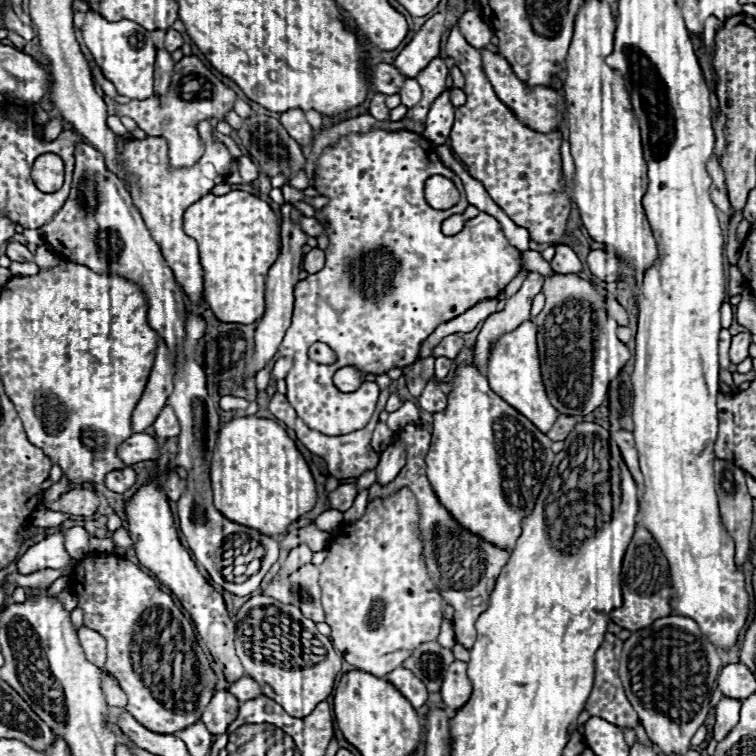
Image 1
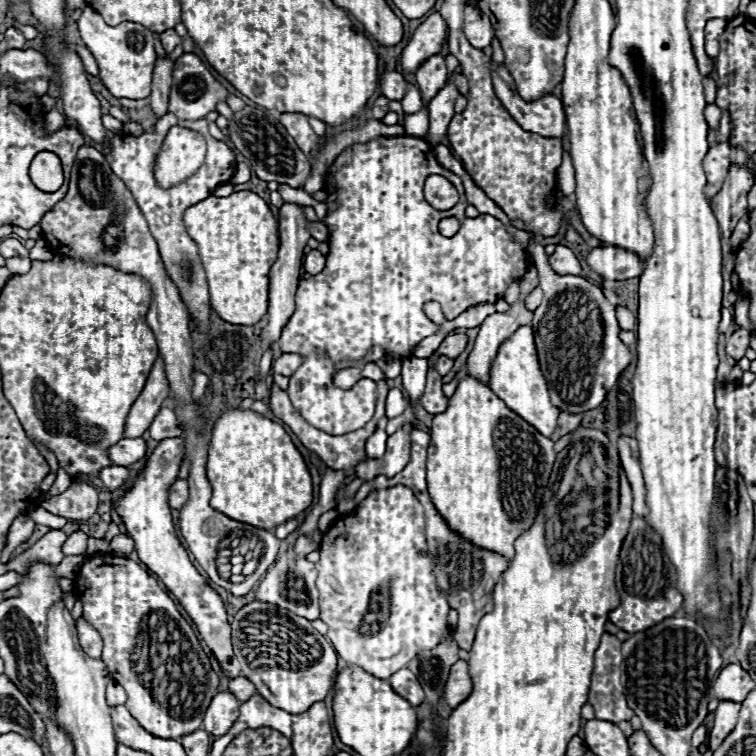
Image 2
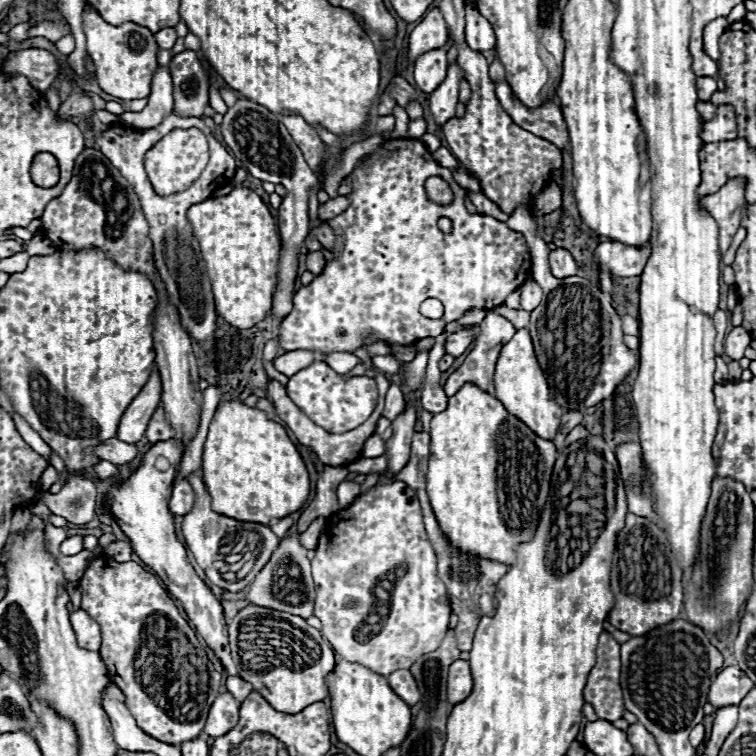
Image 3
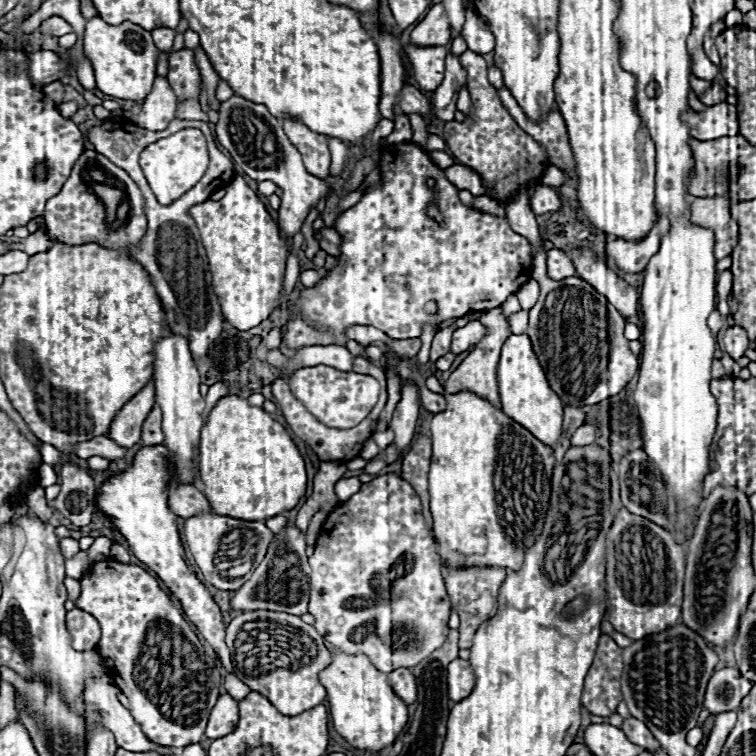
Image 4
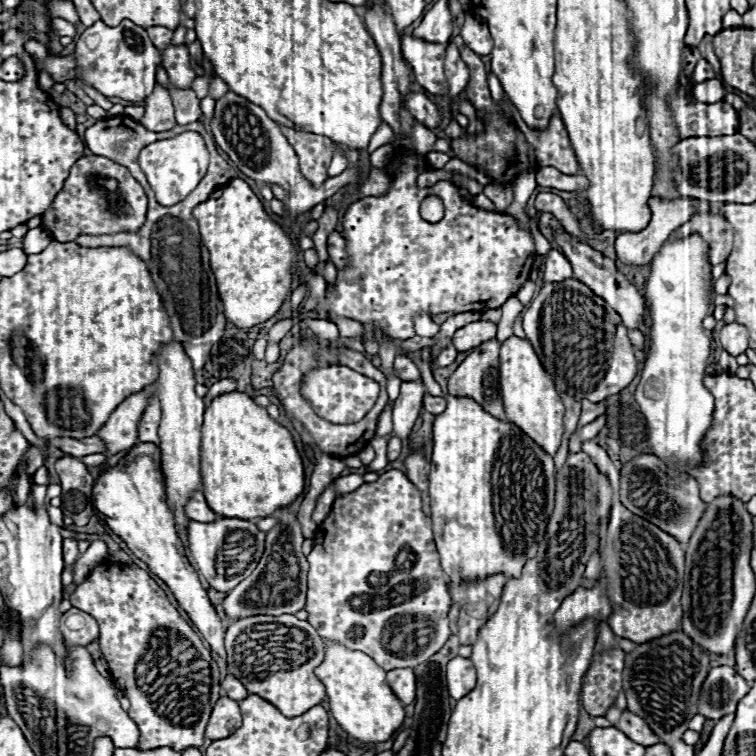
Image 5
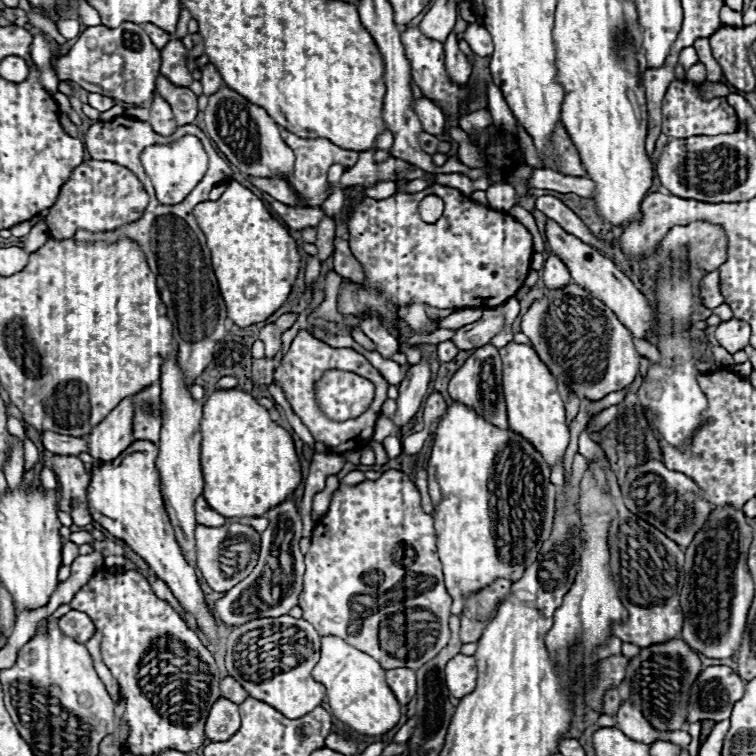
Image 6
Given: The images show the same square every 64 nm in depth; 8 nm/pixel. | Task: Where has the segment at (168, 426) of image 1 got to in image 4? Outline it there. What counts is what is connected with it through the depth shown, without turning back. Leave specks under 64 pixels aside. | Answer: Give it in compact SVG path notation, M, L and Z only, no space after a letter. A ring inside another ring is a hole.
M154 406L144 422L144 428L142 428L144 446L156 446L156 444L164 442L164 432L162 432L160 424L162 424L162 412L158 406Z

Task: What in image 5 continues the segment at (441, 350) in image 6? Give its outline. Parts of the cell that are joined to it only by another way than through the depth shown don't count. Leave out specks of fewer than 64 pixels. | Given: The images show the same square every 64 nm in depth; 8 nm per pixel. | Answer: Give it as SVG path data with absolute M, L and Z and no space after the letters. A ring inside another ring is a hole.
M450 344L448 348L444 348L444 350L440 352L440 356L436 358L436 364L438 364L438 368L446 368L448 364L452 364L452 362L456 360L456 354L458 354L458 352L454 350L454 346L452 346L452 344Z

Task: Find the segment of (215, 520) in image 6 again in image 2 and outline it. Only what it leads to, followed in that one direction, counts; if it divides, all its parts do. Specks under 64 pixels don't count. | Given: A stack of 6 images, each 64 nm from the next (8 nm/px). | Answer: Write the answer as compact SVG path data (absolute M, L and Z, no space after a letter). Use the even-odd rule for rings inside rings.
M178 478L168 490L168 498L170 498L170 506L180 510L188 500L188 484L186 484L186 480Z

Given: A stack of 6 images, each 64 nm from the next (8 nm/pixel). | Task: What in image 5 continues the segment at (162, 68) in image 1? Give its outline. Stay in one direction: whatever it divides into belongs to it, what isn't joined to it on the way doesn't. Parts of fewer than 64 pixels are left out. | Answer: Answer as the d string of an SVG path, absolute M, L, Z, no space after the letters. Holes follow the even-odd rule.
M160 84L154 86L154 92L146 98L144 116L138 122L152 132L170 130L176 124L174 104L172 104L172 96L170 96L168 88L164 88Z

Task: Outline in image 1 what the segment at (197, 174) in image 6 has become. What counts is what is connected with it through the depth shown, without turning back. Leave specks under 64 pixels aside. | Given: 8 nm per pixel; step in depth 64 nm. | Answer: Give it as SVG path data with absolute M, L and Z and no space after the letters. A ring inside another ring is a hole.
M184 56L174 66L174 74L168 86L168 92L164 98L152 96L150 100L130 100L128 104L118 104L116 114L132 118L140 130L152 136L162 136L168 142L168 156L170 164L180 166L192 166L196 164L204 154L204 142L198 134L198 124L202 120L216 118L226 120L226 114L234 110L236 92L224 86L196 56Z

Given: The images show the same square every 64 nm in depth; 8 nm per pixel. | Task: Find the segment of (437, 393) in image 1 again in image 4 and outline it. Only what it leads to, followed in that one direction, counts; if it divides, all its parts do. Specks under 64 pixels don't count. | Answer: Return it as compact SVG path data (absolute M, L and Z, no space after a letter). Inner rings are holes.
M462 316L462 318L456 320L454 326L450 326L450 328L440 328L440 330L436 332L436 336L434 336L434 340L432 340L432 350L430 350L429 355L431 363L436 363L441 356L444 356L444 352L448 352L450 342L452 342L452 332L454 332L458 326L466 324L466 322L468 322L468 320ZM422 388L420 390L420 400L422 400L422 406L424 410L432 412L432 414L438 414L446 408L446 400L442 394L436 394L436 392L430 392L428 388Z

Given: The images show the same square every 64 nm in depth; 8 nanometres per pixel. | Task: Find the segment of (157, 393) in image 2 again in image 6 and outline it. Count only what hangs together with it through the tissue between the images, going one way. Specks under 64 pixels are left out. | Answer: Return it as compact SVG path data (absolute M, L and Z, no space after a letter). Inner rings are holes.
M124 398L88 436L82 436L90 446L90 454L102 462L110 462L116 456L120 456L124 452L124 448L128 448L134 442L132 440L132 416L134 416L132 398Z

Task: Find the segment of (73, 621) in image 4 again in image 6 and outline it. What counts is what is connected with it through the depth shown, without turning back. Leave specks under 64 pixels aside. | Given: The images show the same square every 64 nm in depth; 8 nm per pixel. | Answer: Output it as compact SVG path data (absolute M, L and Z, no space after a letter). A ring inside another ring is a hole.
M70 610L68 614L64 614L58 620L58 626L66 636L74 638L80 644L88 642L96 632L96 626L94 626L92 618L88 614L84 614L84 612L78 612L78 610Z

